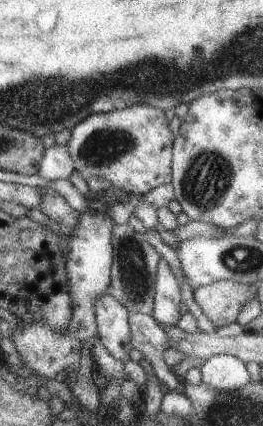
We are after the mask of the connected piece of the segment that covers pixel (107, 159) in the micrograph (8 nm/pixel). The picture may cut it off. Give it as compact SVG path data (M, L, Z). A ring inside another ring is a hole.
M136 104L131 108L114 110L111 112L92 114L88 119L79 123L71 131L68 143L68 153L74 164L74 170L83 178L99 177L109 181L115 189L125 193L146 195L157 187L171 182L172 150L175 135L169 128L163 112L144 104Z

